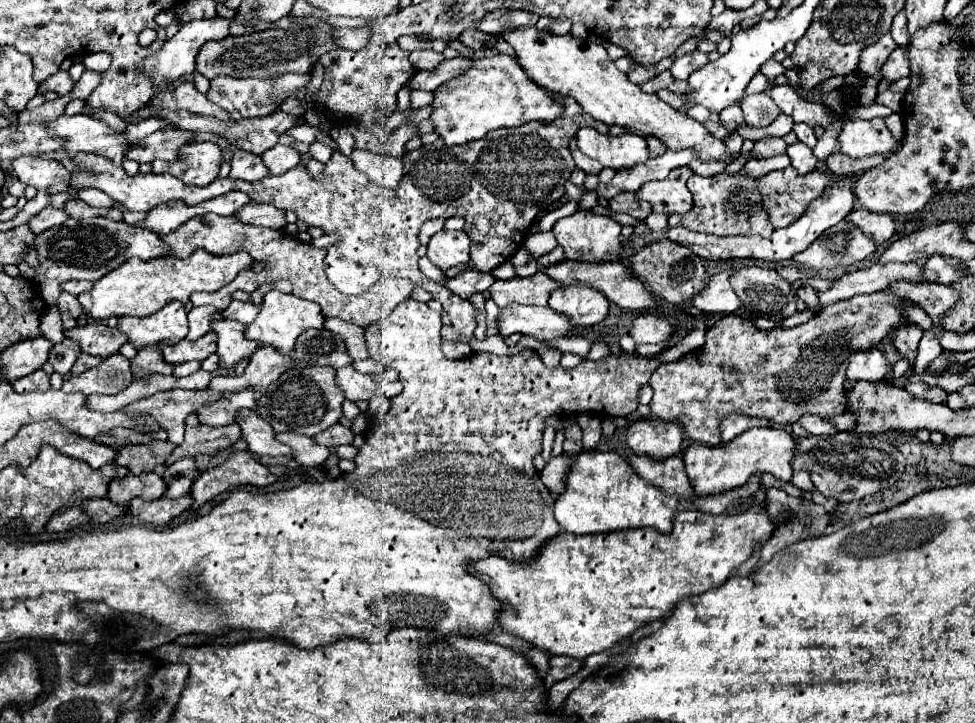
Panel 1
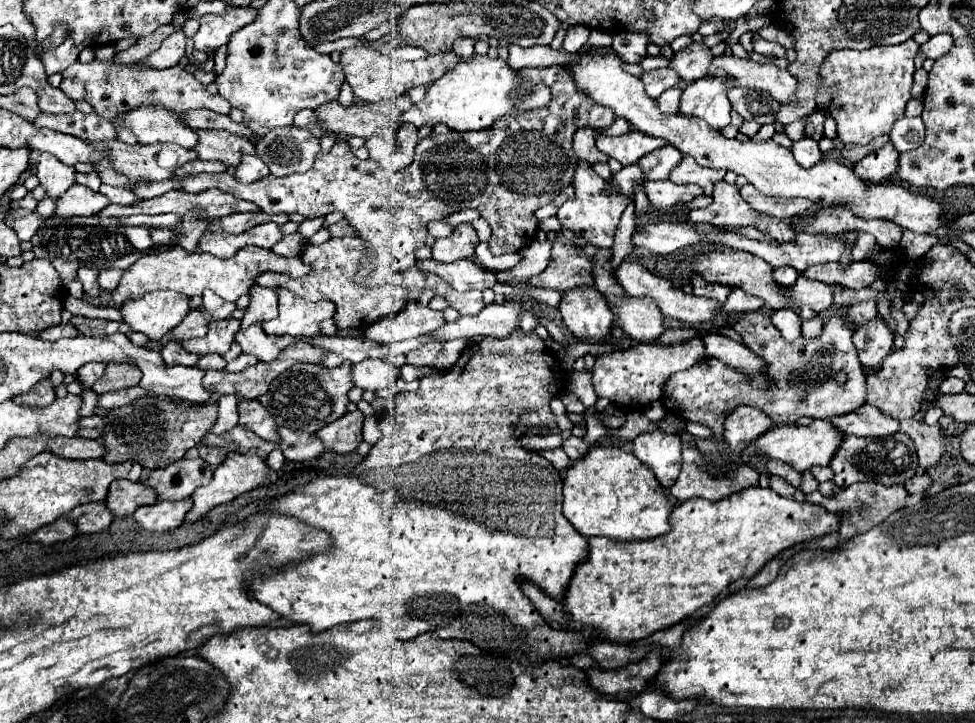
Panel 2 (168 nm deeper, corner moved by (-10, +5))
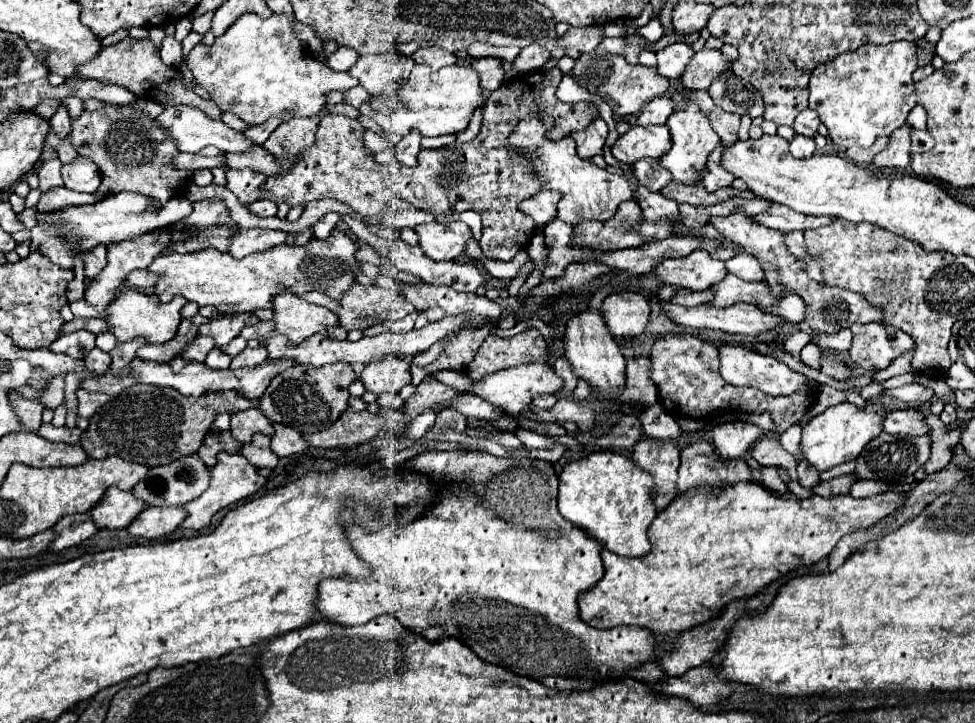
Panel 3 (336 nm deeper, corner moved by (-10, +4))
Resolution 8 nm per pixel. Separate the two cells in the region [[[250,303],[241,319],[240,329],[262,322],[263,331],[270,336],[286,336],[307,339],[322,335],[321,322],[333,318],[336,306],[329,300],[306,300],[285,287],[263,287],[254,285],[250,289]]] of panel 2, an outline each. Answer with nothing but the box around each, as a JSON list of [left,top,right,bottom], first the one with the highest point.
[[240,285,278,329],[262,287,336,339]]

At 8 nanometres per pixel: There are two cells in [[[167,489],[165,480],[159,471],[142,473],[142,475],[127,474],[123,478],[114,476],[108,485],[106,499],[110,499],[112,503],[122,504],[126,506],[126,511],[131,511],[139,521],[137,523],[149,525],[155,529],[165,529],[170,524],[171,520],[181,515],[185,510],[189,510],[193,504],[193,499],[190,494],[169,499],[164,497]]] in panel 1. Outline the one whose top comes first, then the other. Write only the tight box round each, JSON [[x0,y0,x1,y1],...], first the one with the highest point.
[[106,471,167,506],[126,494,193,529]]

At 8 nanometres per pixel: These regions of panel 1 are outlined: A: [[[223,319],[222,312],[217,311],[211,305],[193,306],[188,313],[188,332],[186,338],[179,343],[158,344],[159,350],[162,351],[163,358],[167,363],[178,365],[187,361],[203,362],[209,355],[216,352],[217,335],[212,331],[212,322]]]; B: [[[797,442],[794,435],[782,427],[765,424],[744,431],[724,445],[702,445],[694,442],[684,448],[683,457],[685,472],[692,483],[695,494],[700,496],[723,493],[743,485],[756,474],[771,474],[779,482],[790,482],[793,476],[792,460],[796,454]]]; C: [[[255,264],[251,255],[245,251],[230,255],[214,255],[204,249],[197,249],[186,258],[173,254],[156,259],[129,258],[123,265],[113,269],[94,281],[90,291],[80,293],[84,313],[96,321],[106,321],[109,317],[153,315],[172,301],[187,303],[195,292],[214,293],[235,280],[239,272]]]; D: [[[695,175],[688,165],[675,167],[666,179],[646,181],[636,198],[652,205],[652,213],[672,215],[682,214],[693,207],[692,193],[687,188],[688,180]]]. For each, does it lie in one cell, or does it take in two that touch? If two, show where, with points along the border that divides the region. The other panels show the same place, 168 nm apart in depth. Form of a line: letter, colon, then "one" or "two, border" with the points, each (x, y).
A: two, border (211, 331), (195, 339), (185, 338)
B: one
C: one
D: one

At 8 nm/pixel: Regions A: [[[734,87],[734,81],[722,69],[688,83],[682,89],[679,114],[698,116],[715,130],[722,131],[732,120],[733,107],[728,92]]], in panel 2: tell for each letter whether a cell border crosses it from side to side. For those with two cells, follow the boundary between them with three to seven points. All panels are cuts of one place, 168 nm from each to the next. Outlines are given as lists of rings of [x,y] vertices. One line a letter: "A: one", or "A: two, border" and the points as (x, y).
A: one

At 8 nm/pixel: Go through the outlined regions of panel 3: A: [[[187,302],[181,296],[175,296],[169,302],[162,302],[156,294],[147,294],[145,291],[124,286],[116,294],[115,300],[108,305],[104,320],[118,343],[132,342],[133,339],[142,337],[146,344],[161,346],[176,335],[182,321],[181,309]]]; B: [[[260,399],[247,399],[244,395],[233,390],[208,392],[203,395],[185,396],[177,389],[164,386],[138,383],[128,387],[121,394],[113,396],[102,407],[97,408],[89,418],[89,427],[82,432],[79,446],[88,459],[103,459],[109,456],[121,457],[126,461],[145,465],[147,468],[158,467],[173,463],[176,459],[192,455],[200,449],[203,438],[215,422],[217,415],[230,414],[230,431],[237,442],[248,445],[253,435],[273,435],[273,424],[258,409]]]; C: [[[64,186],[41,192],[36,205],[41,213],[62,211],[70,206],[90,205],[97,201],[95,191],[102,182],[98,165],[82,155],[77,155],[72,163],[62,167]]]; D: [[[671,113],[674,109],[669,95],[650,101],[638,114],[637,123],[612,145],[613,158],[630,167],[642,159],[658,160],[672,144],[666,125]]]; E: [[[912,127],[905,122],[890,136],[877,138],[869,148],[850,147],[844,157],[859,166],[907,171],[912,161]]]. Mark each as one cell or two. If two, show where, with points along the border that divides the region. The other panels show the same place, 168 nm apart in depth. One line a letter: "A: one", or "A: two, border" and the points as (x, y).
A: one
B: two, border (257, 408), (246, 408), (230, 414)
C: two, border (63, 186), (78, 190), (93, 194)
D: two, border (636, 125), (651, 125), (665, 125)
E: two, border (889, 136), (888, 143), (872, 159), (871, 166)

